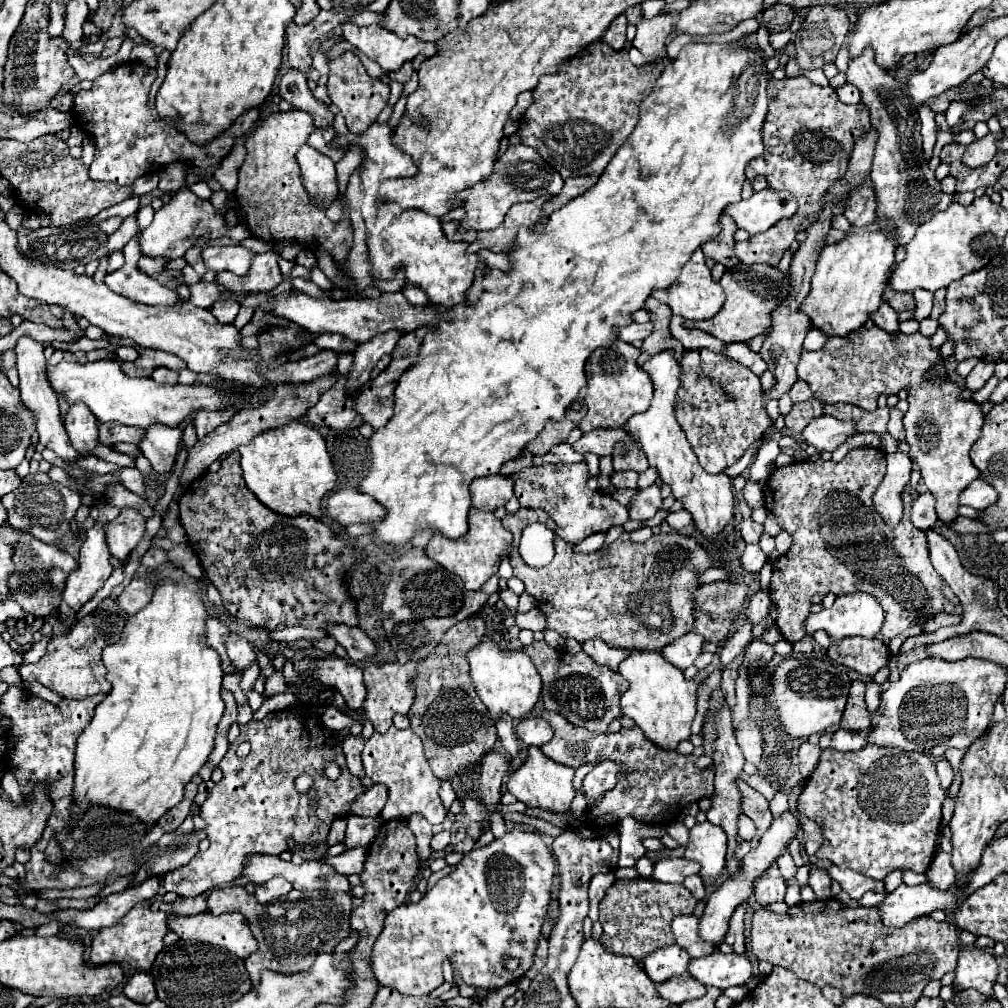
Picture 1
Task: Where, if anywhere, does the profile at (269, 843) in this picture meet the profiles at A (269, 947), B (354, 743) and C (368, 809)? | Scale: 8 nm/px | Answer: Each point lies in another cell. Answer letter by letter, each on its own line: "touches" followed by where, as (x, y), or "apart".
A: touches (218, 886)
B: touches (341, 745)
C: touches (354, 799)

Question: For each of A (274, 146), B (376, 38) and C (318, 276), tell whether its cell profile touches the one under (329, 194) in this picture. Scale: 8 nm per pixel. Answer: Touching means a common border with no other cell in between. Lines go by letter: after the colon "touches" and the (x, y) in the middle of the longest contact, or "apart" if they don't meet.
A: touches (302, 181)
B: apart
C: apart

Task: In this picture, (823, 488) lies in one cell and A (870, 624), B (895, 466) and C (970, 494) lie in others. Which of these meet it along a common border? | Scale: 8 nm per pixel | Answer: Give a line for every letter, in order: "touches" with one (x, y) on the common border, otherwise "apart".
A: touches (874, 599)
B: touches (874, 506)
C: apart

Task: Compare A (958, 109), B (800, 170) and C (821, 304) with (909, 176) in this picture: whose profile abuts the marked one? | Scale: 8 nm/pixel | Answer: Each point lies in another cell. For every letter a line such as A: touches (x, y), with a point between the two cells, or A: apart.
A: apart
B: touches (869, 112)
C: touches (896, 244)

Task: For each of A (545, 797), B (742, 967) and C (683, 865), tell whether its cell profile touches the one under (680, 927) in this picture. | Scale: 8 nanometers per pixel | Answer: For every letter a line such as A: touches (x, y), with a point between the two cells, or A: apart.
A: apart
B: touches (704, 955)
C: apart

